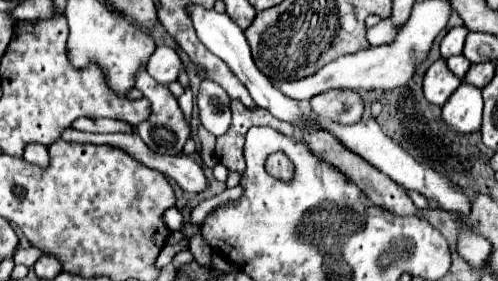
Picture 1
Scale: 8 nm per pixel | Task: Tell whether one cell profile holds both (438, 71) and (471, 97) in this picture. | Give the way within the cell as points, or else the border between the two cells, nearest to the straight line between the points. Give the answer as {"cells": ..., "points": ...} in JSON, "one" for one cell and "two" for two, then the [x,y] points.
{"cells":"two","points":[[441,108],[463,82]]}

